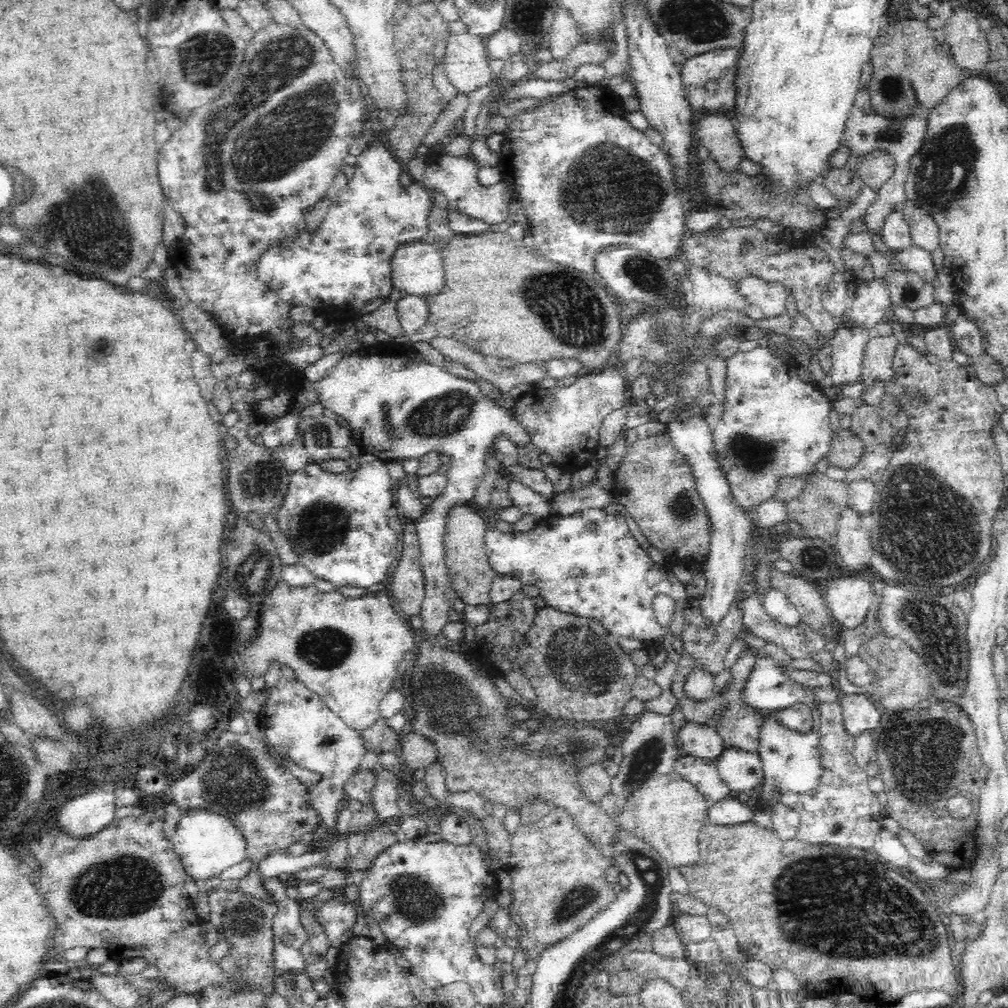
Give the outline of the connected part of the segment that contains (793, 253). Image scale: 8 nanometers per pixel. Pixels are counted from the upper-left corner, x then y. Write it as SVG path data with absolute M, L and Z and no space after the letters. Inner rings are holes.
M732 226L724 229L722 236L713 236L711 230L706 233L688 234L685 240L682 242L680 255L688 257L688 259L694 261L696 265L700 267L706 267L720 275L728 281L738 280L742 278L742 275L748 273L754 273L754 275L760 275L761 278L769 280L769 282L782 282L787 287L790 294L791 310L800 312L802 315L808 318L809 322L813 324L814 330L820 334L825 335L830 341L834 335L838 325L838 318L832 316L822 304L822 294L826 291L832 278L836 276L838 267L832 259L821 250L818 250L815 246L788 246L788 248L782 248L780 244L776 246L776 240L768 238L768 236L774 236L774 234L768 234L762 230L758 230L755 226ZM744 246L750 246L750 250L743 254L740 248Z

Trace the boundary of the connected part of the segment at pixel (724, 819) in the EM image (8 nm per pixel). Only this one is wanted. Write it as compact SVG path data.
M732 796L722 802L710 804L707 810L707 822L710 825L730 826L753 820L754 811L748 805Z

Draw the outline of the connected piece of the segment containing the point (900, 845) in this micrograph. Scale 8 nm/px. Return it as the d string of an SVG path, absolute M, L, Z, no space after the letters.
M886 828L880 829L873 846L872 850L878 854L878 862L888 868L900 868L900 866L906 866L908 862L914 862L904 842L900 840L900 836Z

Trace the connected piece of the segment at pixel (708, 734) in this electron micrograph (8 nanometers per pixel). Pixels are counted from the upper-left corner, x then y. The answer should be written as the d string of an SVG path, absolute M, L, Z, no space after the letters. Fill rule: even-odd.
M686 722L677 736L681 742L683 754L708 762L716 762L720 759L726 748L720 733L708 724Z

